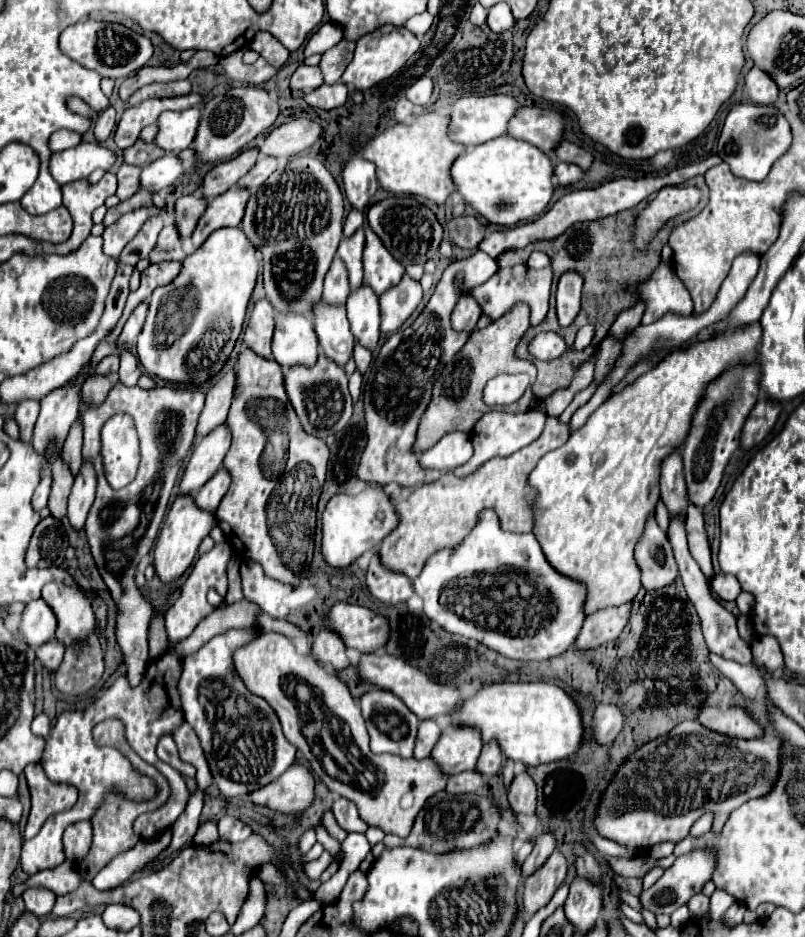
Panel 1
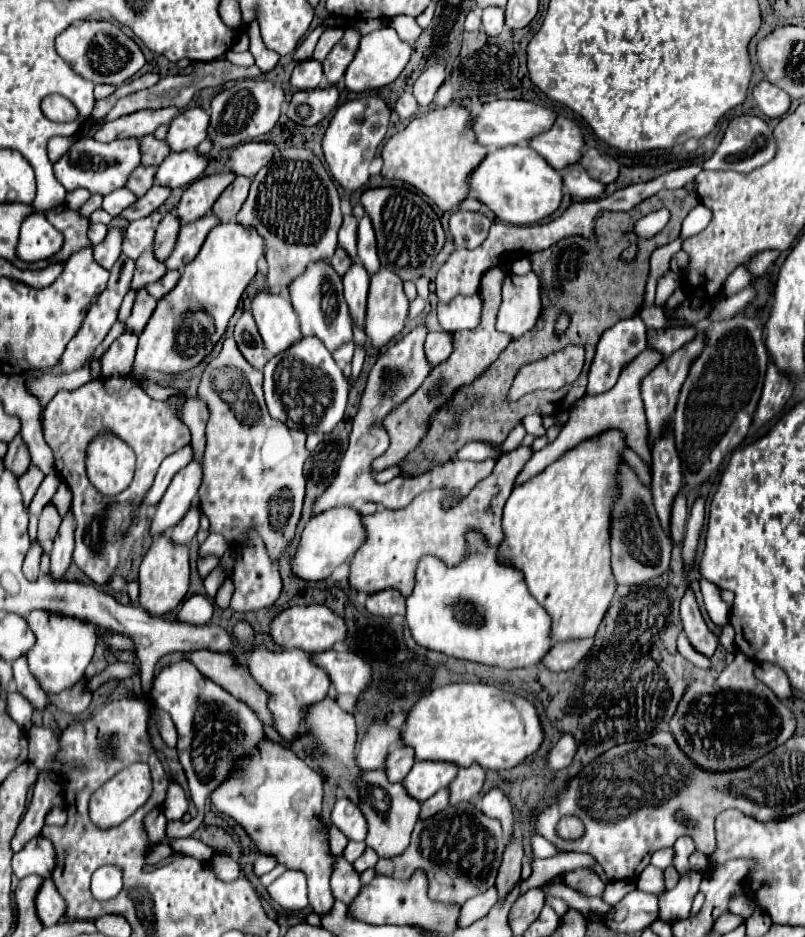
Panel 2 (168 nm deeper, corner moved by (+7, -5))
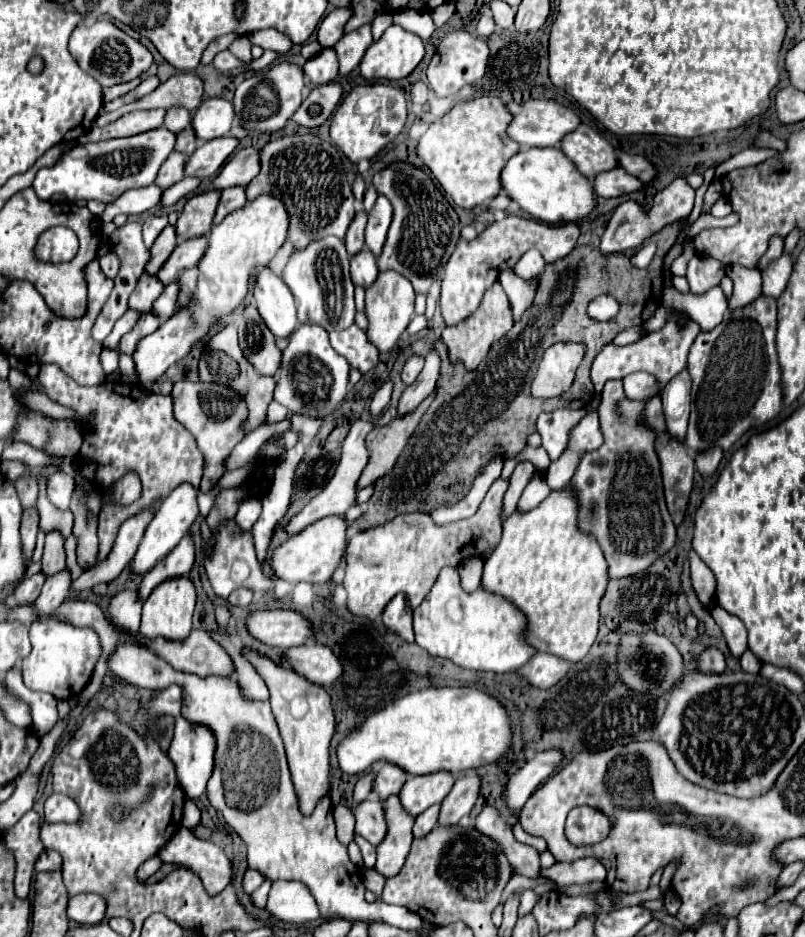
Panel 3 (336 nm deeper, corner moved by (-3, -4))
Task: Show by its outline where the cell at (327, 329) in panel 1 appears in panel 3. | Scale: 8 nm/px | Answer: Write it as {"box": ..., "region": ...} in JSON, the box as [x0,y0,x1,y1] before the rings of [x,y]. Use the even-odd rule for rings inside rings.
{"box":[283,238,355,332],"region":[[[323,238],[311,242],[305,250],[295,250],[283,270],[283,282],[293,288],[297,302],[297,316],[301,324],[321,326],[327,332],[347,330],[355,322],[355,300],[353,282],[349,278],[349,254],[339,238]],[[317,260],[327,260],[317,266]]]}

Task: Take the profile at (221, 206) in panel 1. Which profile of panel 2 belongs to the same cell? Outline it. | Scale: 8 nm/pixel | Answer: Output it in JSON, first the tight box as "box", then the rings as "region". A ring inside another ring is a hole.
{"box":[165,215,219,271],"region":[[[205,215],[193,223],[187,223],[187,225],[181,225],[179,229],[179,237],[177,237],[177,243],[175,243],[175,249],[173,253],[169,255],[169,259],[165,259],[165,267],[171,271],[171,269],[181,269],[185,267],[189,261],[195,259],[195,255],[199,253],[203,241],[205,241],[205,235],[217,225],[219,221],[213,217],[213,215]]]}

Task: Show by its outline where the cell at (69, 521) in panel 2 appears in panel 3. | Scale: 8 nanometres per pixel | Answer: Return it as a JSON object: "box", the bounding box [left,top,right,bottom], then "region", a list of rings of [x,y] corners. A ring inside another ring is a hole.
{"box":[35,568,71,614],"region":[[[63,568],[57,574],[51,574],[39,594],[39,598],[35,600],[35,606],[39,610],[39,614],[49,614],[51,610],[55,610],[55,606],[59,606],[59,602],[67,600],[71,596],[71,572],[69,568]]]}

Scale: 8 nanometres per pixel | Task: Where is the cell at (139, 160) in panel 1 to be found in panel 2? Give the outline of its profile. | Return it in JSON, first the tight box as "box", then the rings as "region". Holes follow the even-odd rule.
{"box":[141,135,169,167],"region":[[[147,135],[141,139],[141,165],[157,167],[163,163],[163,159],[169,155],[169,145],[165,141],[157,141],[153,135]]]}

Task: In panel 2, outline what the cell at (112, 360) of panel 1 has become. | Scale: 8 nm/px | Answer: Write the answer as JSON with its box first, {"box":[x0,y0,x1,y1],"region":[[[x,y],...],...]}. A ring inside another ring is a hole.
{"box":[101,327,137,377],"region":[[[125,327],[121,337],[117,337],[111,343],[109,351],[103,355],[103,361],[101,361],[103,375],[105,377],[129,375],[135,359],[135,349],[137,349],[137,335]]]}

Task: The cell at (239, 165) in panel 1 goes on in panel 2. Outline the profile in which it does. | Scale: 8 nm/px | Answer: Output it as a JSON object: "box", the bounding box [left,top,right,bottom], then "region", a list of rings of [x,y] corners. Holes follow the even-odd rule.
{"box":[177,171,235,225],"region":[[[225,171],[211,177],[201,177],[195,183],[191,183],[177,205],[177,217],[181,225],[205,217],[211,211],[213,203],[219,199],[219,195],[225,191],[225,187],[231,185],[233,179],[235,175]]]}

